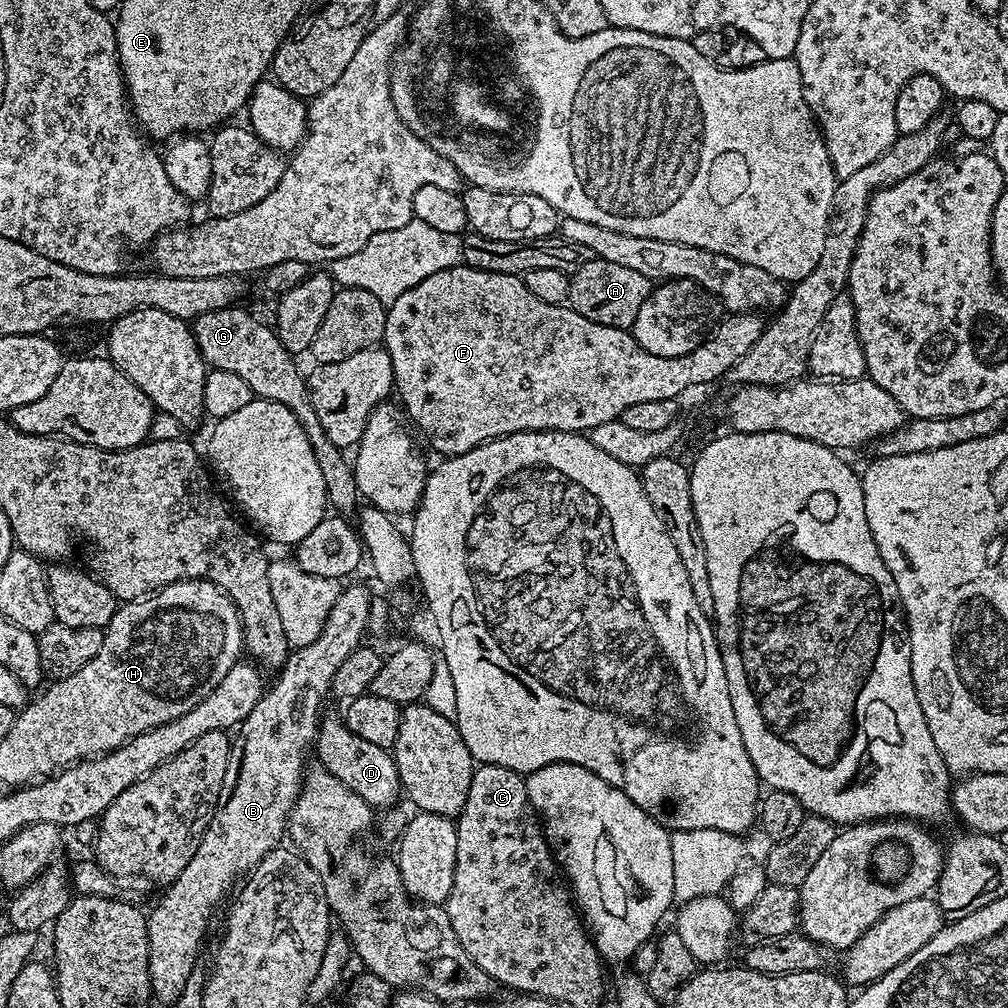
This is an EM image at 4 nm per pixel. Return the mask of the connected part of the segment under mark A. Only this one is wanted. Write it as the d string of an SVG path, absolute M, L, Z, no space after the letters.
M595 258L574 272L570 282L568 304L576 313L592 322L598 322L599 325L626 329L631 329L634 318L638 316L639 309L654 287L653 281L644 274Z

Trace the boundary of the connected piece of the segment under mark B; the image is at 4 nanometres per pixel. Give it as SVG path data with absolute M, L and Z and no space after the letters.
M352 584L341 591L334 610L330 610L330 618L326 618L326 626L322 626L322 634L310 646L289 651L288 661L278 670L276 682L265 691L264 696L250 710L232 740L230 758L226 762L226 778L222 778L220 802L216 813L206 826L206 834L202 834L202 842L198 842L198 850L194 850L194 858L174 878L172 884L163 889L160 901L153 906L148 918L148 973L151 976L152 994L157 1005L175 1006L186 990L186 982L190 982L193 972L197 971L196 959L200 956L200 947L204 944L204 935L208 932L208 923L212 920L212 911L220 904L220 899L237 884L241 878L247 877L252 869L264 861L264 856L272 852L285 839L288 830L288 815L300 793L300 785L304 783L306 763L304 751L315 745L316 735L320 733L322 711L320 707L324 699L329 699L331 680L347 657L362 644L364 631L370 628L373 593L368 593L364 584Z

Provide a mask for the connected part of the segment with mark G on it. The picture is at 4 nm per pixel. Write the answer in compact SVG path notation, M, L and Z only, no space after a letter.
M233 306L222 310L210 310L191 321L190 327L198 342L198 350L202 354L204 363L208 365L209 369L231 370L233 374L239 374L246 381L246 386L250 386L253 397L278 402L289 408L302 422L310 442L314 446L319 445L320 440L325 439L322 422L318 422L318 414L312 405L312 391L308 389L305 373L300 373L300 368L296 365L297 357L288 352L286 346L282 346L282 342L276 337L275 327L268 325L267 328L258 317L251 316L246 309L240 307Z

